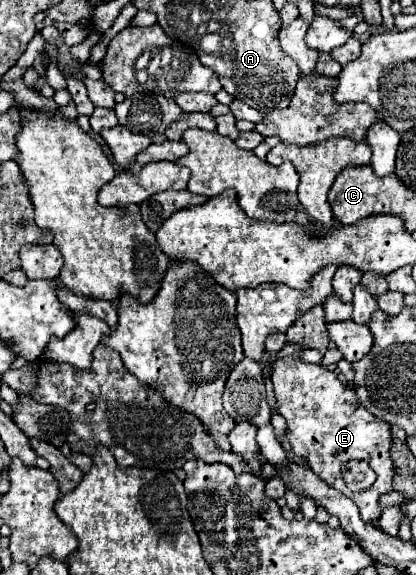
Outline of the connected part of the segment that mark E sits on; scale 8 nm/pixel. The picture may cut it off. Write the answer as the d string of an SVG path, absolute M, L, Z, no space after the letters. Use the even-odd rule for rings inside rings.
M296 356L280 358L272 364L272 384L274 396L278 404L278 412L286 420L288 438L292 444L292 452L296 456L304 456L316 476L320 476L328 486L344 492L358 508L364 520L372 522L380 518L378 498L392 490L392 434L390 424L372 416L356 392L348 388L344 382L336 378L334 372L320 364L306 364ZM348 460L366 460L370 468L376 472L376 482L364 492L348 490L342 478L342 466Z

